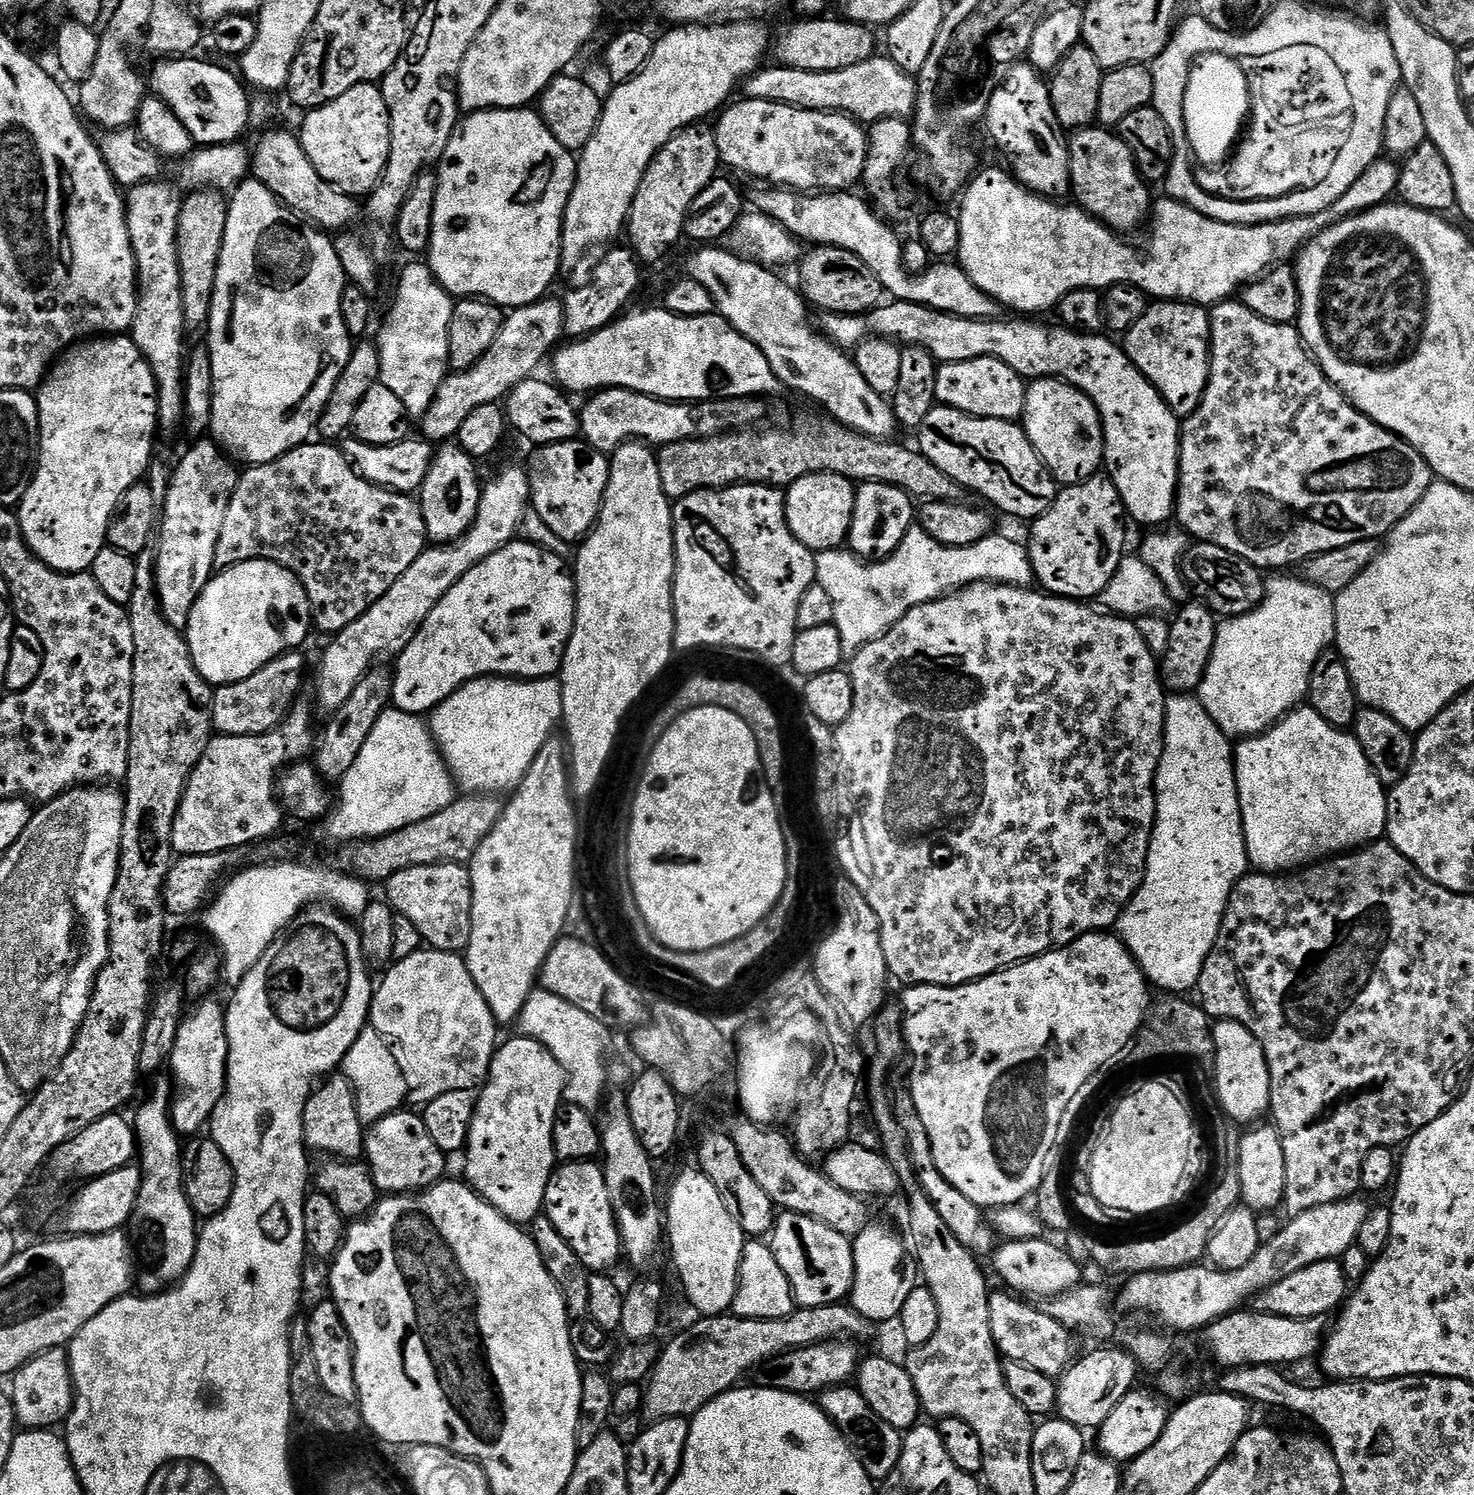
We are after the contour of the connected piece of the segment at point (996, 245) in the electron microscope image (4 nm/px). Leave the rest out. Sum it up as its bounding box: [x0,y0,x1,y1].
[958,158,1400,314]

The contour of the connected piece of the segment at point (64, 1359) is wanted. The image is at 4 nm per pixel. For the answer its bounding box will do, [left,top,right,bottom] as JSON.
[10,1348,76,1430]

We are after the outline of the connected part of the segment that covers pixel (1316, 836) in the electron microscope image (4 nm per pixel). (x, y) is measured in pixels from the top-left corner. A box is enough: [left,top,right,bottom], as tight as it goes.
[1234,706,1386,874]

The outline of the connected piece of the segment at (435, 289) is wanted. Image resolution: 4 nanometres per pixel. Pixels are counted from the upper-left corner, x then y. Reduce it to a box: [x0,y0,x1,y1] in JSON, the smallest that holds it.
[378,263,454,418]

